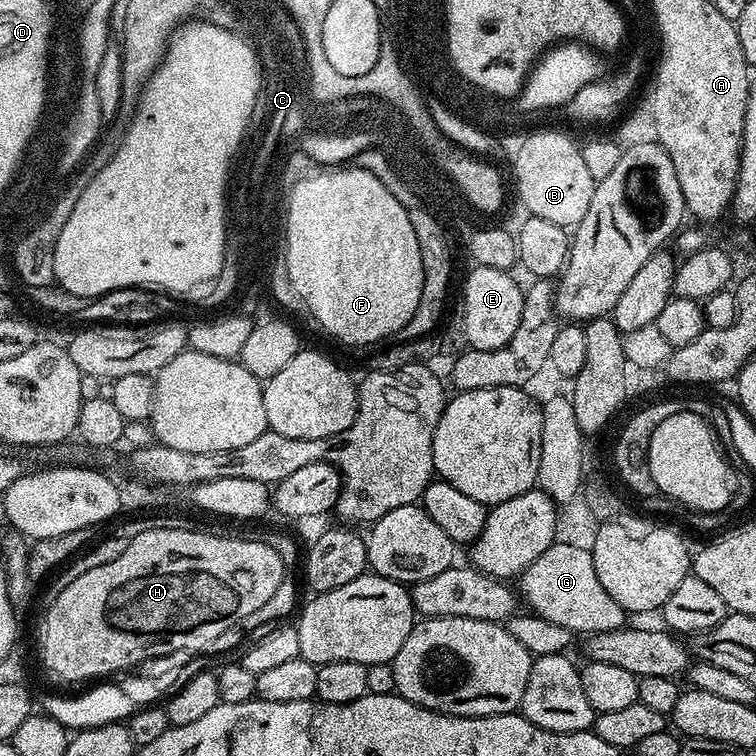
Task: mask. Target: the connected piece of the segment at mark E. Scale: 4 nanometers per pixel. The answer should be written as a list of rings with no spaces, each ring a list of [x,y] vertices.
[[[473,267],[473,272],[464,280],[464,338],[472,350],[498,350],[514,338],[518,322],[522,318],[524,288],[512,277],[511,271]]]

